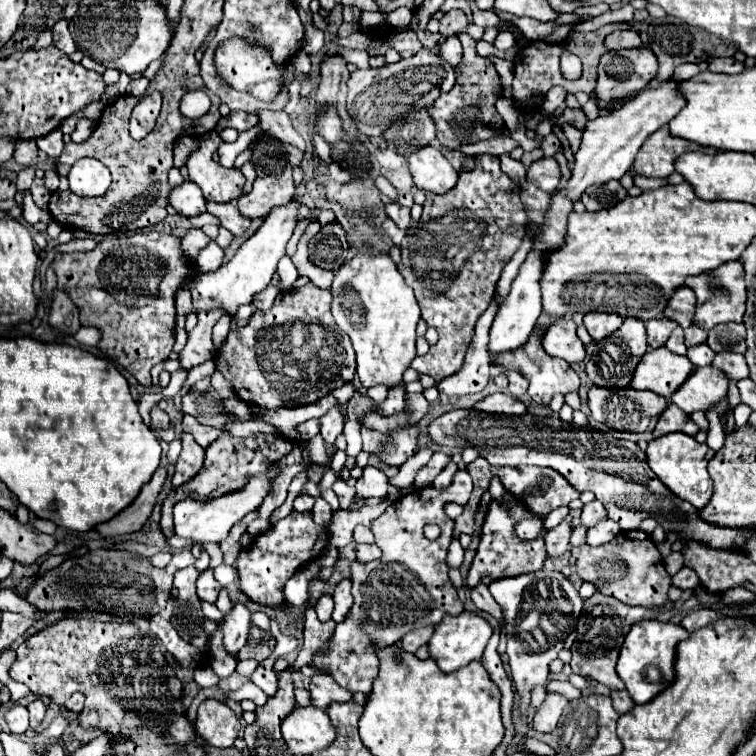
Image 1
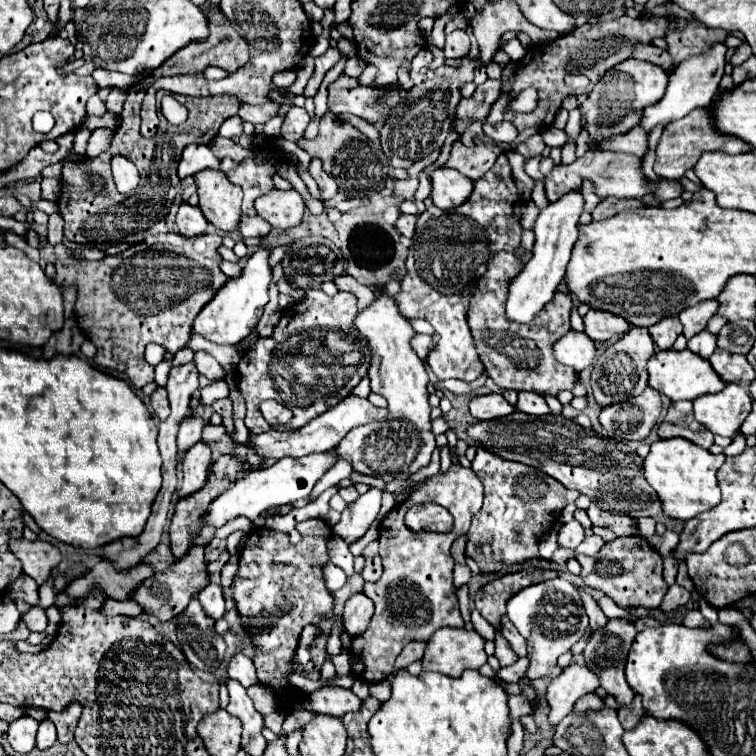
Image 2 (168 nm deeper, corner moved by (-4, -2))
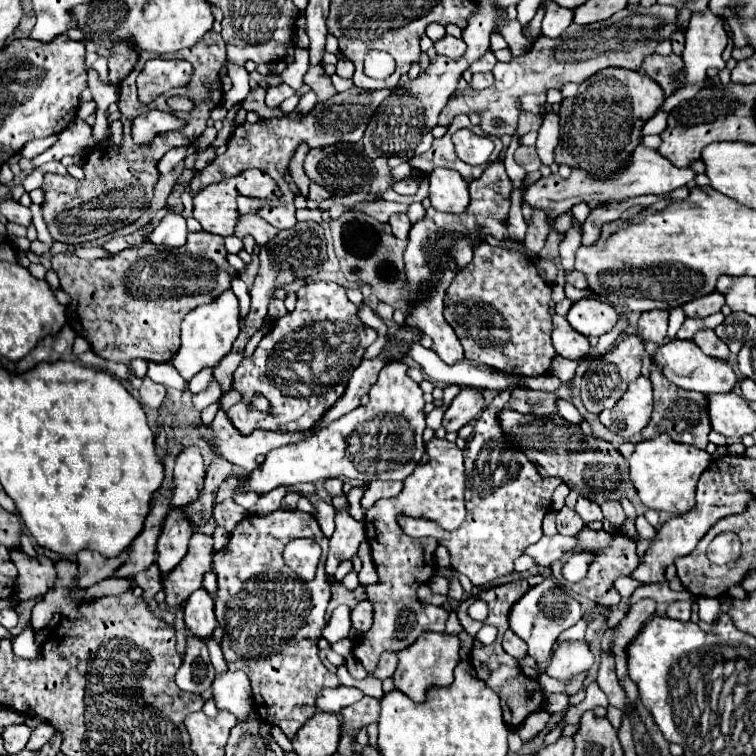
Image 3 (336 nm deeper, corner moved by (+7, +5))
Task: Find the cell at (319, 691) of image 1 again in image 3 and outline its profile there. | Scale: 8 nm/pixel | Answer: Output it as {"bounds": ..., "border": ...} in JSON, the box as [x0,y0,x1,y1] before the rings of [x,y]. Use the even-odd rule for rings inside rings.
{"bounds":[316,686,364,714],"border":[[[338,686],[338,688],[328,688],[322,690],[320,696],[316,698],[316,706],[320,712],[332,712],[338,714],[342,708],[358,702],[364,694],[358,688],[348,688],[348,686]]]}

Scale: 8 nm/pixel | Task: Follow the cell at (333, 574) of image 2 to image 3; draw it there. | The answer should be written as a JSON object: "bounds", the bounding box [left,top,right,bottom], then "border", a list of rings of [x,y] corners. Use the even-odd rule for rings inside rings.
{"bounds":[326,510,366,576],"border":[[[348,510],[336,512],[336,530],[330,538],[330,552],[326,559],[326,572],[328,576],[334,576],[336,568],[344,560],[352,560],[352,556],[358,552],[360,542],[366,540],[364,524],[356,522]]]}

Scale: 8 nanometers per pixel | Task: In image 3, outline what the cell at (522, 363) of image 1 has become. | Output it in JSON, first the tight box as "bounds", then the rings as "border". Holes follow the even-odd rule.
{"bounds":[444,242,556,376],"border":[[[480,242],[474,246],[474,258],[468,266],[460,268],[446,292],[444,298],[444,318],[456,332],[462,342],[464,356],[468,360],[486,364],[498,372],[514,374],[514,376],[542,376],[548,372],[556,350],[552,346],[552,316],[548,312],[552,288],[538,276],[534,262],[514,250],[502,246],[490,246],[488,242]]]}

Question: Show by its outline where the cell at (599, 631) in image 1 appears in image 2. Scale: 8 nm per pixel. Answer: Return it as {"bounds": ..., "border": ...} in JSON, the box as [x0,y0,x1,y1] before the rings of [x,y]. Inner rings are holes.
{"bounds":[583,619,637,705],"border":[[[609,619],[603,629],[597,629],[589,637],[585,651],[583,651],[583,659],[585,659],[587,669],[591,669],[601,679],[601,687],[609,695],[613,695],[619,705],[629,705],[635,697],[633,689],[625,681],[625,661],[627,661],[627,655],[629,655],[629,649],[631,649],[635,635],[637,635],[635,623],[631,623],[627,619]]]}

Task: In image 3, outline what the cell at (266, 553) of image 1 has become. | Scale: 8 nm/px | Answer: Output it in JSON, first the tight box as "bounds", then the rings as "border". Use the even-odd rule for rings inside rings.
{"bounds":[214,510,340,738],"border":[[[274,510],[266,516],[246,516],[230,534],[230,542],[214,556],[214,574],[218,576],[216,592],[216,620],[222,628],[222,652],[230,670],[244,670],[252,682],[252,694],[256,710],[262,720],[278,726],[288,738],[304,726],[308,718],[316,714],[316,696],[324,688],[340,686],[334,672],[326,670],[318,658],[318,640],[326,626],[326,606],[330,602],[330,582],[324,572],[324,560],[328,554],[328,538],[322,534],[314,516],[300,510]],[[296,538],[314,538],[322,546],[322,558],[316,570],[316,578],[306,582],[298,578],[282,560],[282,548]]]}

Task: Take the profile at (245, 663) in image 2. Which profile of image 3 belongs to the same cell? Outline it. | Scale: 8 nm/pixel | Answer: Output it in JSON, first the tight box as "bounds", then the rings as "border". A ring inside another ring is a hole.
{"bounds":[212,670,254,722],"border":[[[240,670],[218,674],[212,684],[212,698],[218,710],[228,710],[242,722],[248,720],[254,710],[250,680]]]}

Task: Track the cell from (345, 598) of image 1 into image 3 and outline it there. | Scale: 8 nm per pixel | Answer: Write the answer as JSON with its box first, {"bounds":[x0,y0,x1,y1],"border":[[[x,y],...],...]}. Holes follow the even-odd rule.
{"bounds":[350,600,372,632],"border":[[[368,600],[358,602],[358,606],[352,610],[350,618],[352,618],[352,626],[358,632],[366,632],[372,626],[372,604]]]}

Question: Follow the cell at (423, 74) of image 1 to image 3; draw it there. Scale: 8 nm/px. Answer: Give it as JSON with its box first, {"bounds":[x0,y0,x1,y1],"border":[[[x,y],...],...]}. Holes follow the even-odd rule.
{"bounds":[304,66,336,102],"border":[[[310,66],[308,72],[304,74],[304,84],[308,84],[322,102],[336,94],[336,90],[334,90],[330,78],[324,74],[322,66]]]}

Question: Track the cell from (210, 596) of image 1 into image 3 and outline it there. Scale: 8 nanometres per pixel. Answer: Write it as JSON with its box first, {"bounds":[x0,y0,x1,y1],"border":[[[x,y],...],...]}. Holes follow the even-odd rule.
{"bounds":[184,588,218,640],"border":[[[204,588],[196,590],[186,600],[184,624],[190,630],[190,634],[200,638],[200,640],[206,640],[216,630],[218,622],[214,618],[214,600],[212,600],[212,596]]]}

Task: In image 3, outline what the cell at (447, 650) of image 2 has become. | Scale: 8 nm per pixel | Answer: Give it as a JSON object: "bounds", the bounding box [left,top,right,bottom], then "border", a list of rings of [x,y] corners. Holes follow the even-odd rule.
{"bounds":[394,632,460,702],"border":[[[436,632],[422,634],[418,642],[414,642],[414,646],[408,646],[408,650],[400,650],[400,654],[396,654],[398,668],[394,672],[394,688],[412,698],[414,702],[424,702],[430,686],[450,686],[450,682],[454,680],[452,672],[460,662],[458,650],[460,650],[458,636]]]}

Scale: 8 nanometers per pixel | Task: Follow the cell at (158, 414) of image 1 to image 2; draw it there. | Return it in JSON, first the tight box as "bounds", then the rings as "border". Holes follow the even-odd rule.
{"bounds":[151,387,169,421],"border":[[[157,387],[157,391],[151,395],[151,407],[161,421],[165,421],[169,417],[169,401],[167,401],[165,387]]]}

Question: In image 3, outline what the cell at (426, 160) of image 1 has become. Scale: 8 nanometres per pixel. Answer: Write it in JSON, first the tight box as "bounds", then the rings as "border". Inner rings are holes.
{"bounds":[430,168,470,214],"border":[[[436,168],[430,176],[430,202],[432,208],[438,212],[460,214],[466,210],[470,196],[468,196],[468,182],[454,170]]]}

